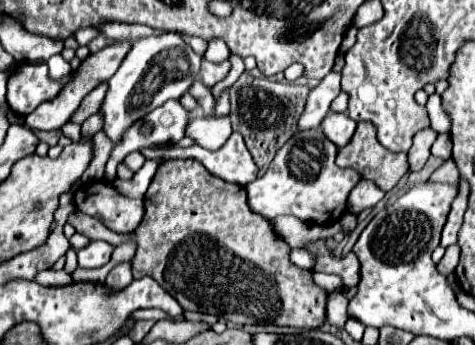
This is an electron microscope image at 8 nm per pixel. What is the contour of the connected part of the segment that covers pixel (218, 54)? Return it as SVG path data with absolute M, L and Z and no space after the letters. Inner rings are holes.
M213 39L213 41L209 41L209 47L207 47L207 53L205 53L205 59L211 61L211 63L227 61L227 59L229 59L229 49L227 49L227 45L225 45L221 39Z

